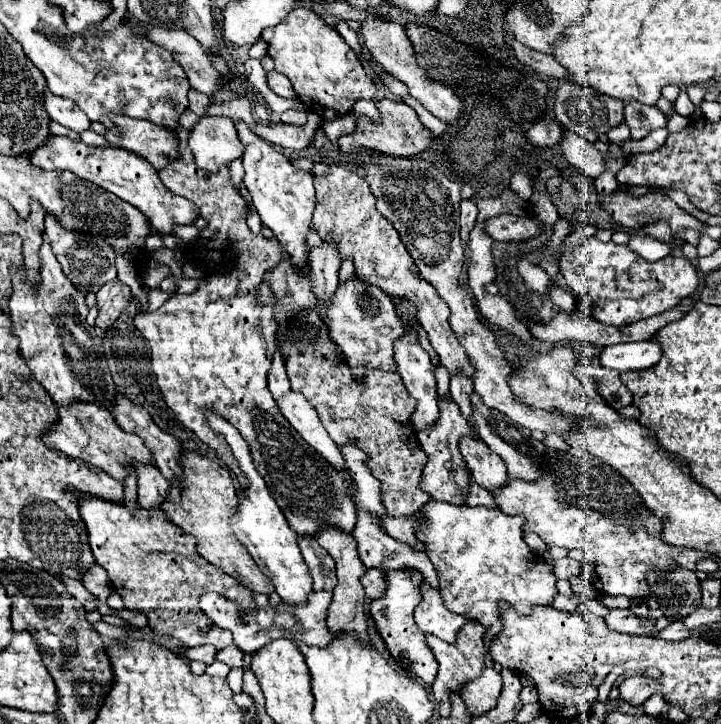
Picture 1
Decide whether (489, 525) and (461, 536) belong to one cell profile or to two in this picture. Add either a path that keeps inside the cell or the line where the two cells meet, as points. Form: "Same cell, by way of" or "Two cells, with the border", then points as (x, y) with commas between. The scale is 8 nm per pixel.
Same cell, by way of (474, 525)

